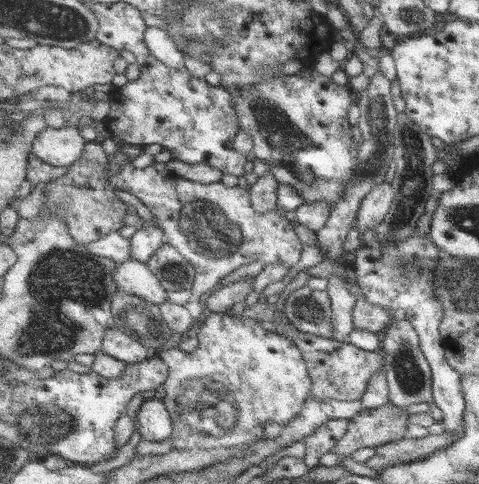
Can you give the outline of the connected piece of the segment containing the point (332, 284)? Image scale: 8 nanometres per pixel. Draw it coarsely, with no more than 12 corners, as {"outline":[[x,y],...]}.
{"outline":[[340,276],[328,280],[333,338],[348,343],[356,297]]}

